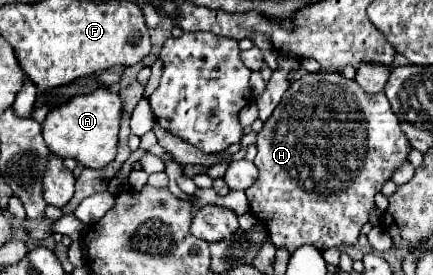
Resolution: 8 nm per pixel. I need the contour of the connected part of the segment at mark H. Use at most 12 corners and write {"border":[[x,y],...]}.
{"border":[[307,73],[257,133],[275,247],[355,245],[407,159],[385,93]]}

